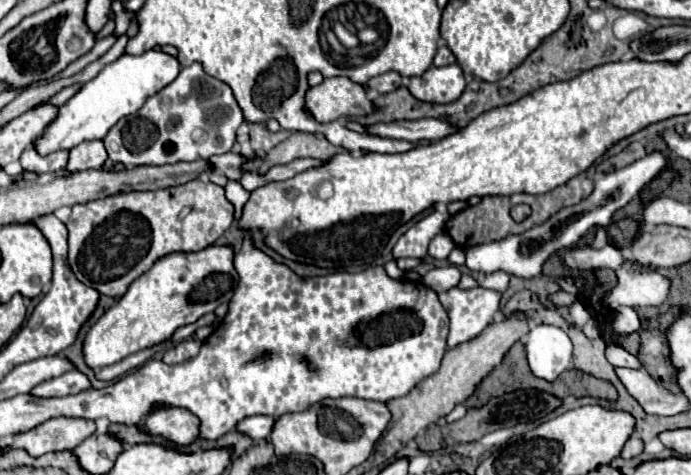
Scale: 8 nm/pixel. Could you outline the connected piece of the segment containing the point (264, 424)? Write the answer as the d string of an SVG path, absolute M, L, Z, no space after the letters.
M251 416L251 418L245 418L243 422L239 422L237 430L251 436L253 440L261 440L261 438L271 436L273 426L275 426L275 418L271 418L271 416Z

